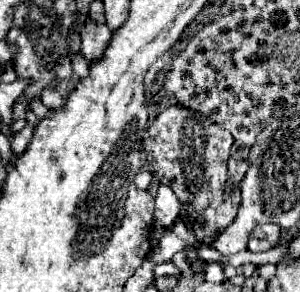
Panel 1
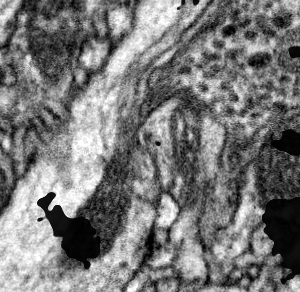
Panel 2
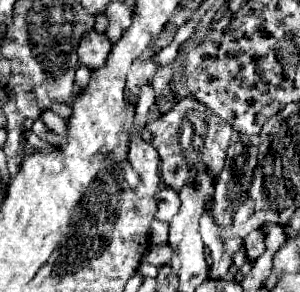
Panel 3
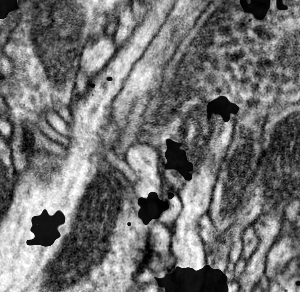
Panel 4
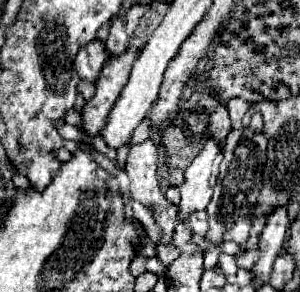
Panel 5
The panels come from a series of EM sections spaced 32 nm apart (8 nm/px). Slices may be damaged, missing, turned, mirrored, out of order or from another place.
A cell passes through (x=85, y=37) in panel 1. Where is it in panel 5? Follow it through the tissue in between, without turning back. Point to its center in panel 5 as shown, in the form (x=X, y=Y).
(x=91, y=60)

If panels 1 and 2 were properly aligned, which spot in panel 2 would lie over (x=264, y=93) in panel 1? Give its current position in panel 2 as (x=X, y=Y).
(x=264, y=97)

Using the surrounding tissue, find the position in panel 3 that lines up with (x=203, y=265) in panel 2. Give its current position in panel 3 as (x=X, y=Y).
(x=202, y=261)

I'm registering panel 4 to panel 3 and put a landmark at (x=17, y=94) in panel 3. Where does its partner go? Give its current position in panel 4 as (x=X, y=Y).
(x=22, y=89)

